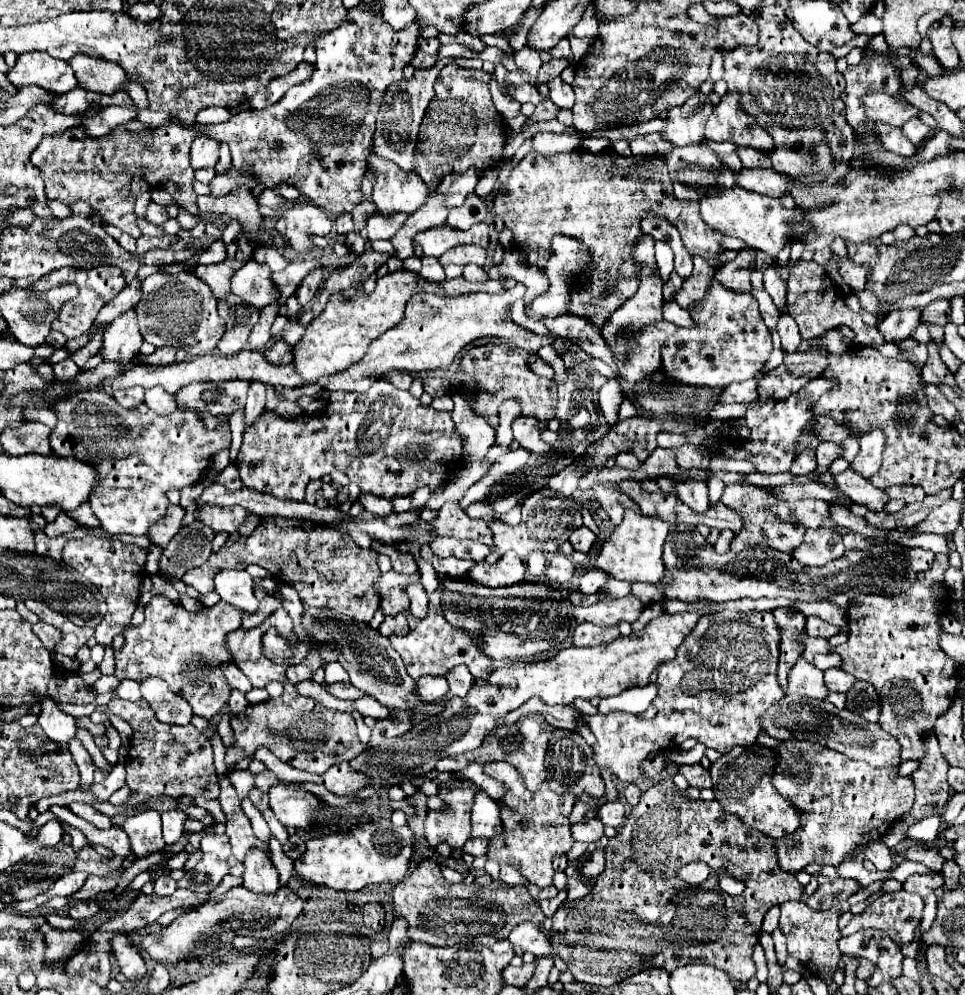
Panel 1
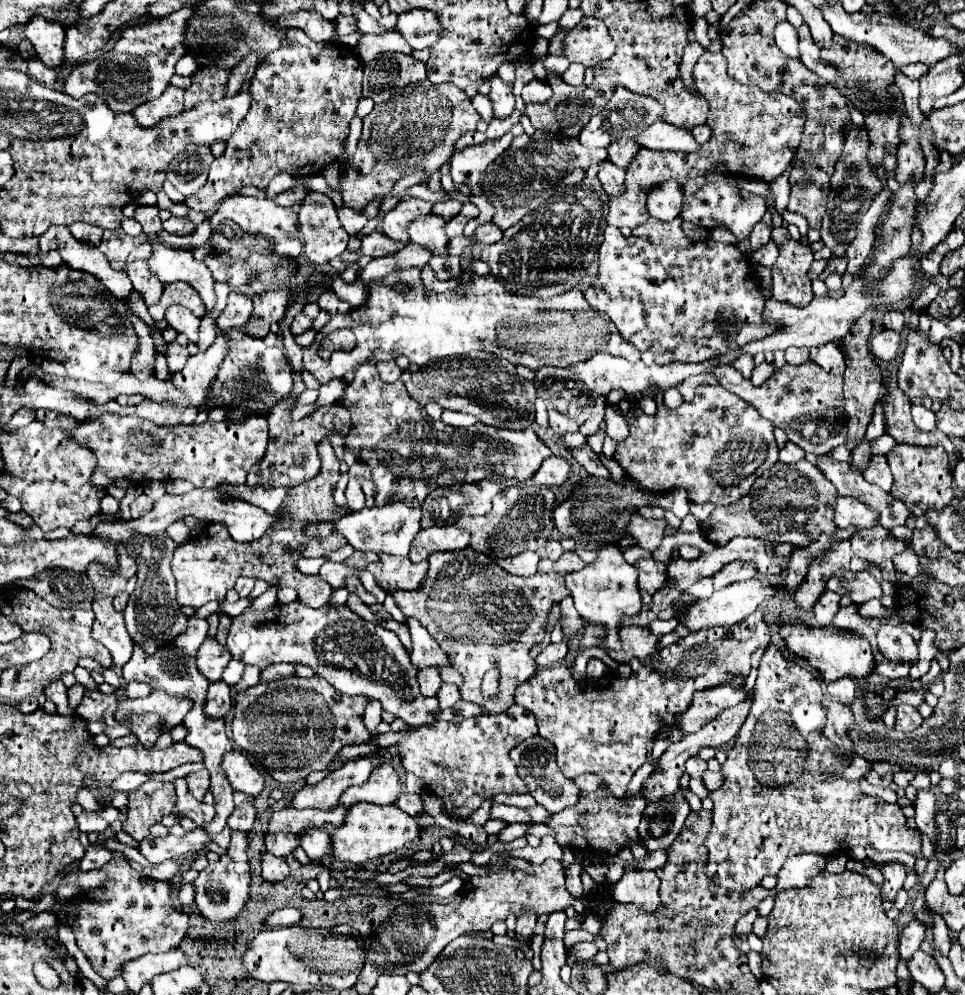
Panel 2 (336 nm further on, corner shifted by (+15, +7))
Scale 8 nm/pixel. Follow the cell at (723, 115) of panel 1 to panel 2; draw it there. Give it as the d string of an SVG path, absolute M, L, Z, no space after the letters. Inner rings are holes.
M706 51L694 67L696 87L708 101L708 125L712 127L712 139L694 153L676 151L650 151L640 149L626 169L626 193L610 197L610 213L607 224L618 228L636 228L646 223L646 191L654 185L674 179L686 183L690 175L702 175L704 171L714 173L740 173L744 177L756 177L772 181L784 171L792 169L794 149L800 143L806 113L794 97L782 93L764 93L758 87L740 85L726 73L726 59L722 53Z

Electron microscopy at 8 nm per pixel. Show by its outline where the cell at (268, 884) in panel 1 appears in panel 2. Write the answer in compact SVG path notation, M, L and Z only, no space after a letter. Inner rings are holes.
M242 803L234 809L234 813L228 817L228 827L232 833L252 833L256 821L256 811L250 803Z

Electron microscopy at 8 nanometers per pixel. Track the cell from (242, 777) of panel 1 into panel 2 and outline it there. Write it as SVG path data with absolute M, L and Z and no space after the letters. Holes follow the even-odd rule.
M202 769L202 771L196 771L196 773L190 773L190 775L186 777L186 781L188 781L188 789L190 789L190 793L192 793L198 801L202 801L204 795L208 793L208 789L210 789L208 779L210 779L208 769Z

